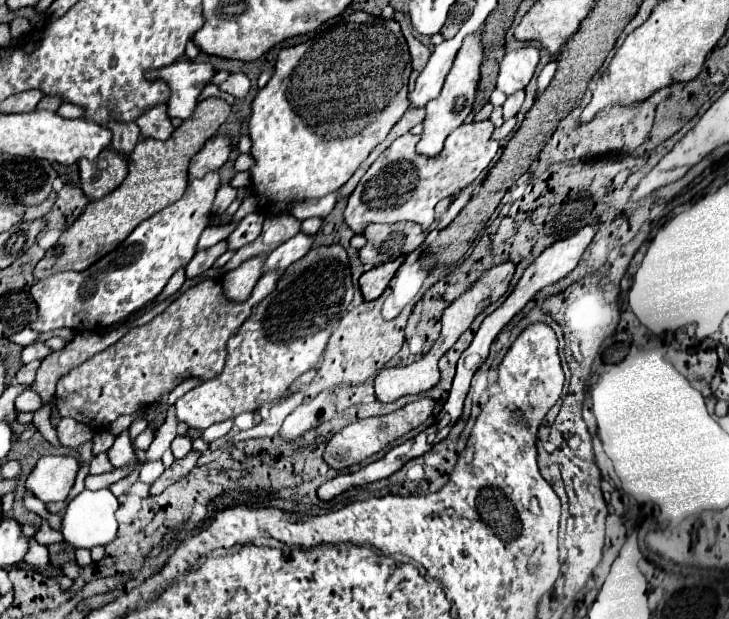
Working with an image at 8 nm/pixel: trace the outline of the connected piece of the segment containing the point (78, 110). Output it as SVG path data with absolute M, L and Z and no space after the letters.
M64 102L58 110L58 114L62 118L82 118L84 116L84 108L78 106L78 104L70 104L70 102Z

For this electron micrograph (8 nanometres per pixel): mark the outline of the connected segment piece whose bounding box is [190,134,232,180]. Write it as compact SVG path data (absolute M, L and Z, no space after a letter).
M214 136L210 138L204 148L192 158L190 162L190 180L192 178L202 178L212 170L218 170L232 152L232 140L230 136Z

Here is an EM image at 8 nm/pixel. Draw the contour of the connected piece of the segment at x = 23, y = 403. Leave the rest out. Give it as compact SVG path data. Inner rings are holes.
M24 390L18 398L16 398L16 408L22 410L22 412L38 412L42 408L42 400L36 392L32 390Z

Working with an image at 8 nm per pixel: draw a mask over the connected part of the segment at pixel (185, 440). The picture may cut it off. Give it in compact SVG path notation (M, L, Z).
M186 434L184 436L176 436L174 440L172 440L172 454L174 454L174 458L176 460L180 460L180 458L184 458L190 450L192 450L192 438L188 438Z

